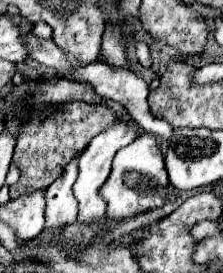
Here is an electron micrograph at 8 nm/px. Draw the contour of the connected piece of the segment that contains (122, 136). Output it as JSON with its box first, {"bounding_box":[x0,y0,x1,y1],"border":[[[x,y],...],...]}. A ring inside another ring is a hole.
{"bounding_box":[73,111,139,223],"border":[[[125,111],[123,115],[119,115],[119,119],[109,127],[105,129],[103,133],[95,135],[93,141],[91,141],[91,147],[87,147],[81,155],[81,161],[79,161],[79,177],[73,185],[73,193],[79,201],[79,221],[81,223],[91,223],[91,221],[99,221],[103,215],[105,215],[105,199],[99,195],[99,189],[101,185],[107,181],[109,173],[111,173],[111,163],[113,163],[113,157],[115,153],[129,145],[133,139],[139,137],[139,127],[137,123],[129,117],[129,113]]]}

